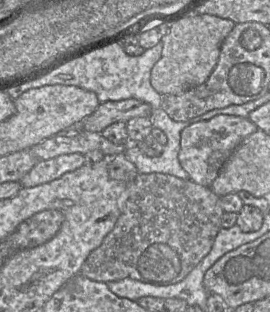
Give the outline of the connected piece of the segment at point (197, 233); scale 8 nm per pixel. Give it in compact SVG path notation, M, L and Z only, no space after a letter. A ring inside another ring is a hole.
M163 173L138 174L120 196L120 215L114 228L101 245L89 254L80 275L104 283L130 278L154 286L176 284L210 252L222 228L224 212L220 197L209 187Z

